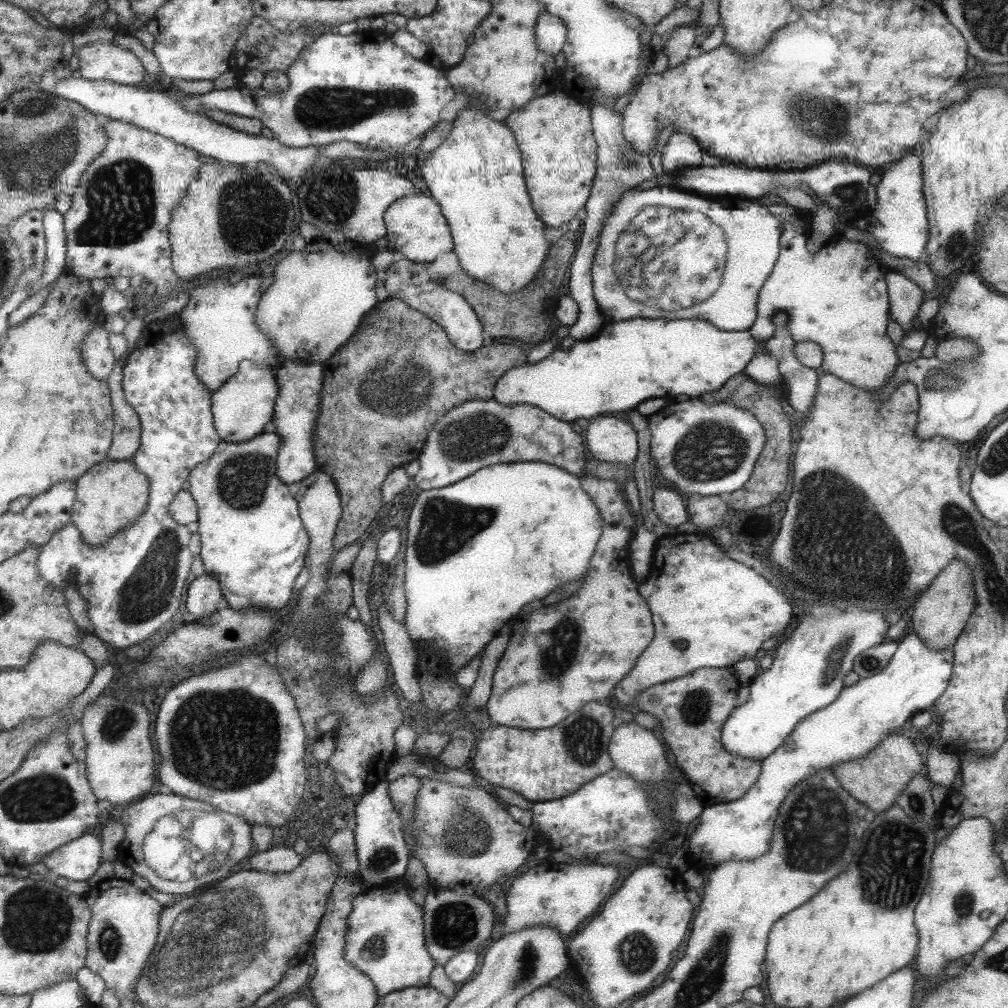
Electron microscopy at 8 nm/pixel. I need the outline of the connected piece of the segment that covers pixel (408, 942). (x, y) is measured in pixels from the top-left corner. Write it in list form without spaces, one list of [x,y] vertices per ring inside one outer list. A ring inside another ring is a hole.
[[[403,879],[365,888],[352,901],[344,957],[373,982],[378,996],[407,987],[427,986],[433,958],[425,950],[421,908],[408,893]]]

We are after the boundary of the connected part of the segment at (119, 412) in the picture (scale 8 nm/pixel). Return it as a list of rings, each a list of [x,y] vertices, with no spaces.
[[[124,357],[118,361],[118,366],[111,373],[107,382],[111,388],[111,404],[115,412],[113,424],[113,444],[108,457],[113,460],[131,459],[139,446],[140,422],[137,413],[123,398],[123,363]]]

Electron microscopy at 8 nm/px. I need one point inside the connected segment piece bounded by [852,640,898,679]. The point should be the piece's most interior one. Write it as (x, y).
(873, 660)

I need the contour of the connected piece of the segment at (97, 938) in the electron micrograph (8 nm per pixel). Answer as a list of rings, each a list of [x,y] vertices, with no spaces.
[[[125,881],[125,888],[110,887],[110,882],[101,882],[86,895],[94,916],[90,922],[90,952],[86,967],[105,980],[106,988],[113,990],[118,1000],[136,996],[136,982],[156,946],[157,920],[161,906],[154,897],[147,896],[131,882]]]

